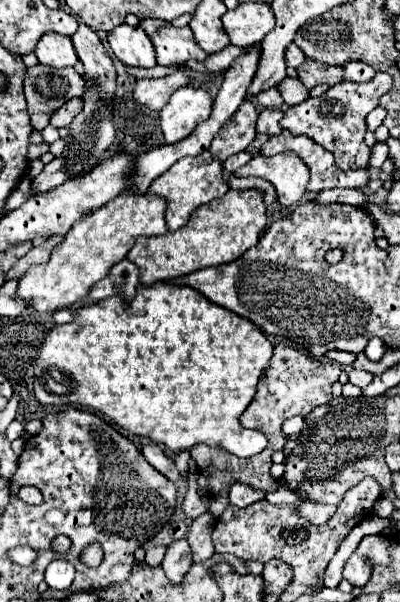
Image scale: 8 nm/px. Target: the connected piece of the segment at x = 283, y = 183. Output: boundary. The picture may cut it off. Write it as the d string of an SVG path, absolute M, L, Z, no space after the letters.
M292 151L278 153L274 157L254 155L244 167L240 167L236 177L262 177L270 181L278 191L278 203L290 207L302 199L306 193L306 183L310 179L310 171L298 155Z

